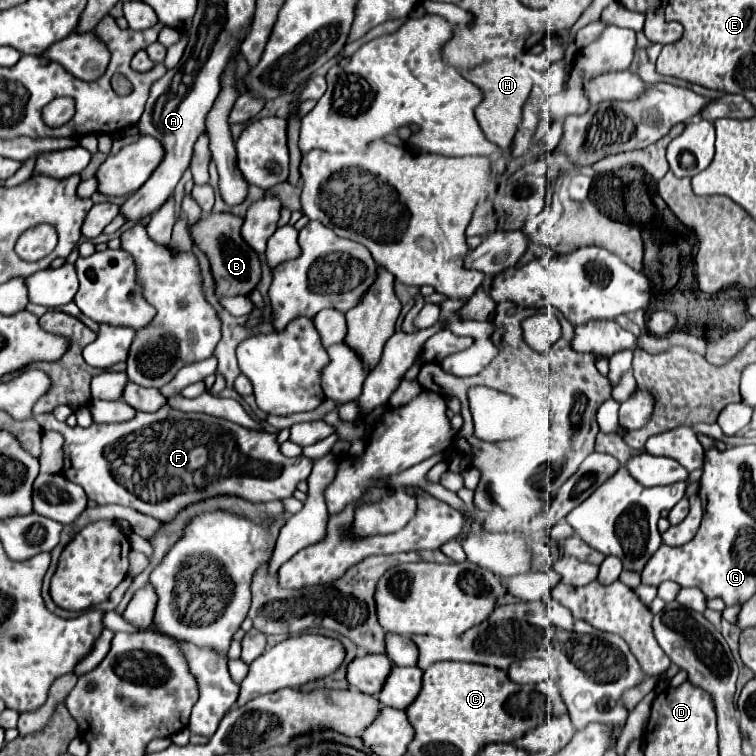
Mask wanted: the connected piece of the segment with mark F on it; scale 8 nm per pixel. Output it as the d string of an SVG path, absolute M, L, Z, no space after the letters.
M164 405L160 407L158 411L154 413L138 413L134 419L130 421L124 421L124 423L112 423L112 425L90 425L90 427L68 427L66 423L60 423L56 421L56 417L52 413L44 413L44 415L36 415L34 417L42 429L52 429L52 431L58 431L64 435L64 469L62 473L72 481L72 483L78 483L84 491L86 491L86 497L96 501L98 505L106 505L106 503L116 503L116 505L124 505L124 507L132 507L144 515L150 515L162 523L170 521L176 517L176 513L186 507L188 503L194 503L194 501L200 501L204 497L210 497L210 495L218 495L218 493L232 493L232 495L240 495L248 501L274 501L274 499L286 499L286 497L292 497L296 485L304 479L308 479L310 471L312 471L312 465L314 461L308 459L306 455L300 455L300 457L286 457L280 453L280 445L276 443L276 435L274 433L266 433L266 431L254 431L254 429L246 429L242 425L236 425L228 419L222 419L222 417L214 417L214 415L208 415L208 413L184 413L184 411L178 411L178 409L172 409L170 405Z

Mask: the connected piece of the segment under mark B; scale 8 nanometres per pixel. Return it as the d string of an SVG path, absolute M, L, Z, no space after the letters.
M210 213L204 215L200 221L196 221L194 225L188 225L194 245L210 261L216 295L228 295L228 297L248 295L260 281L258 255L240 237L240 227L242 227L242 217L236 217L232 213Z

